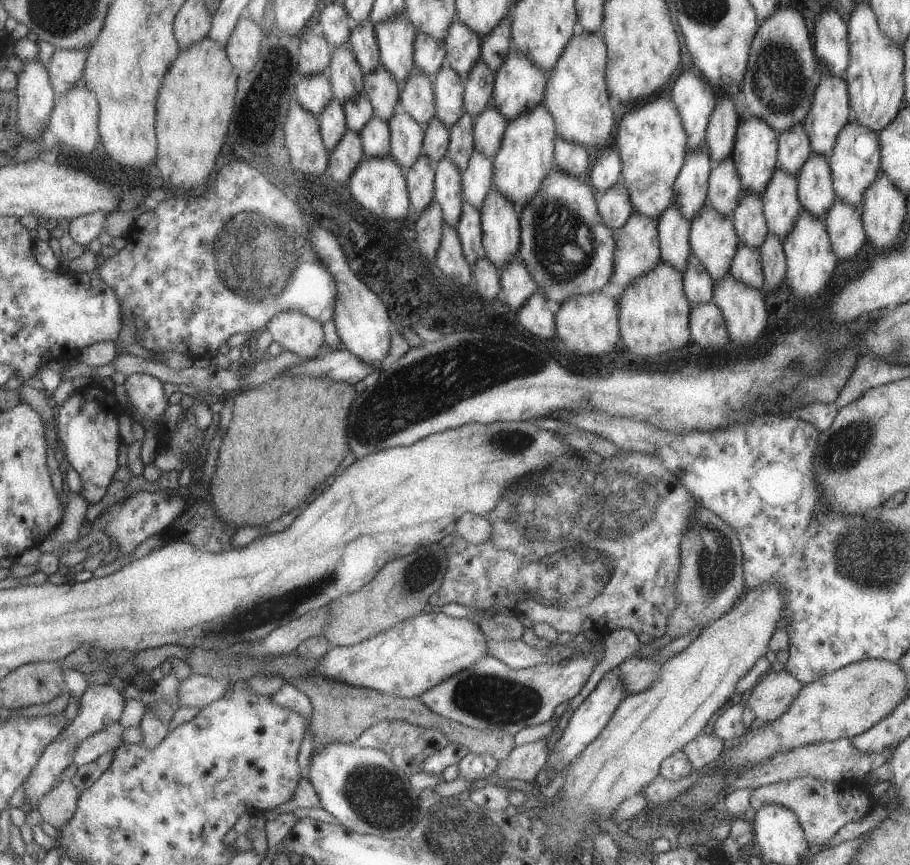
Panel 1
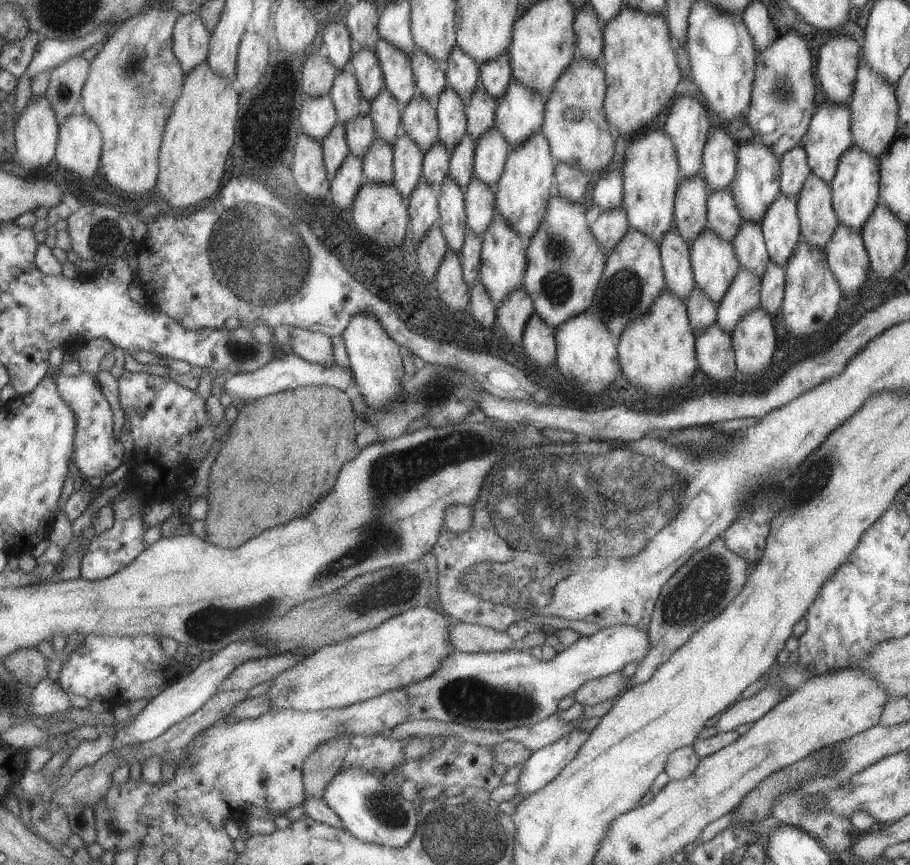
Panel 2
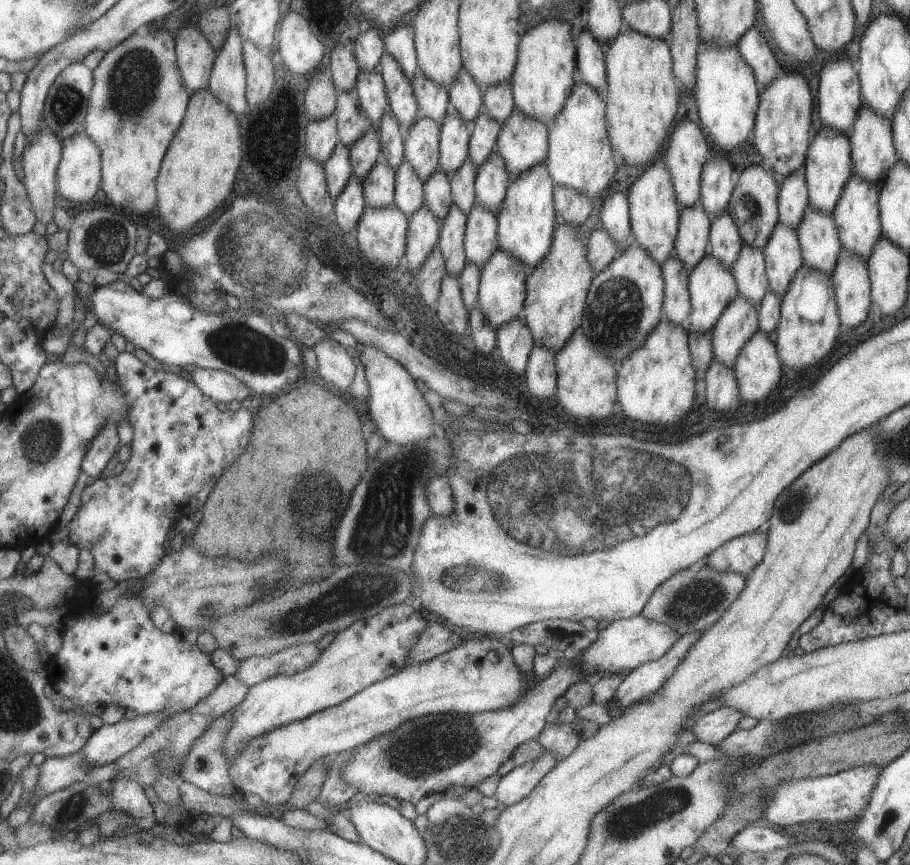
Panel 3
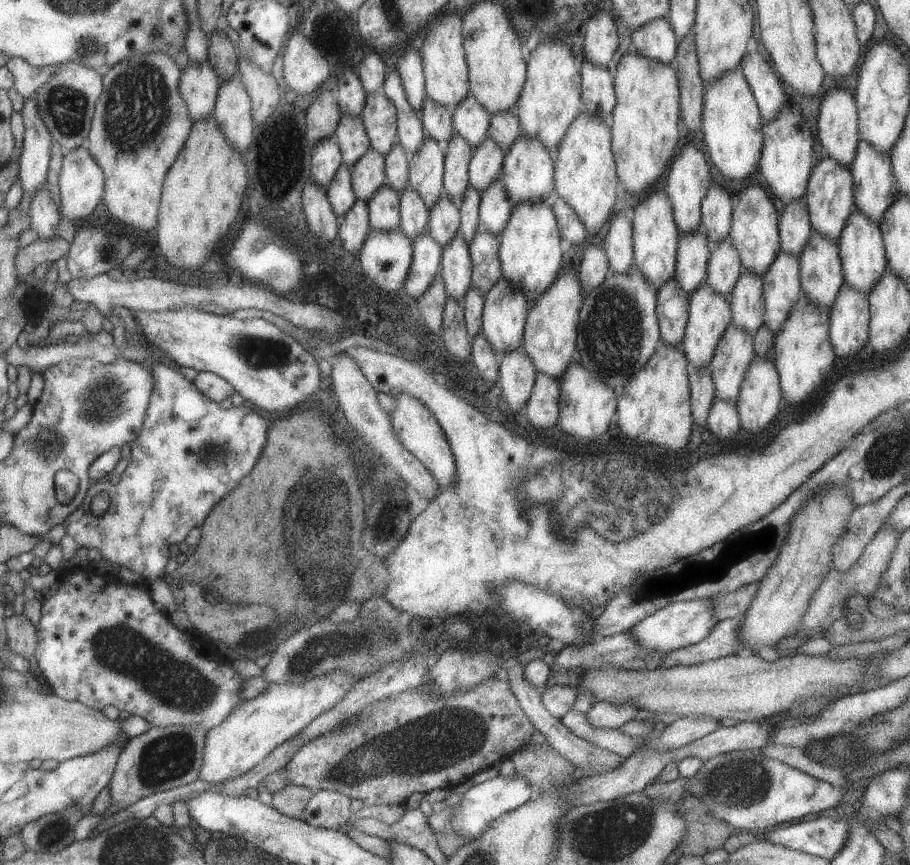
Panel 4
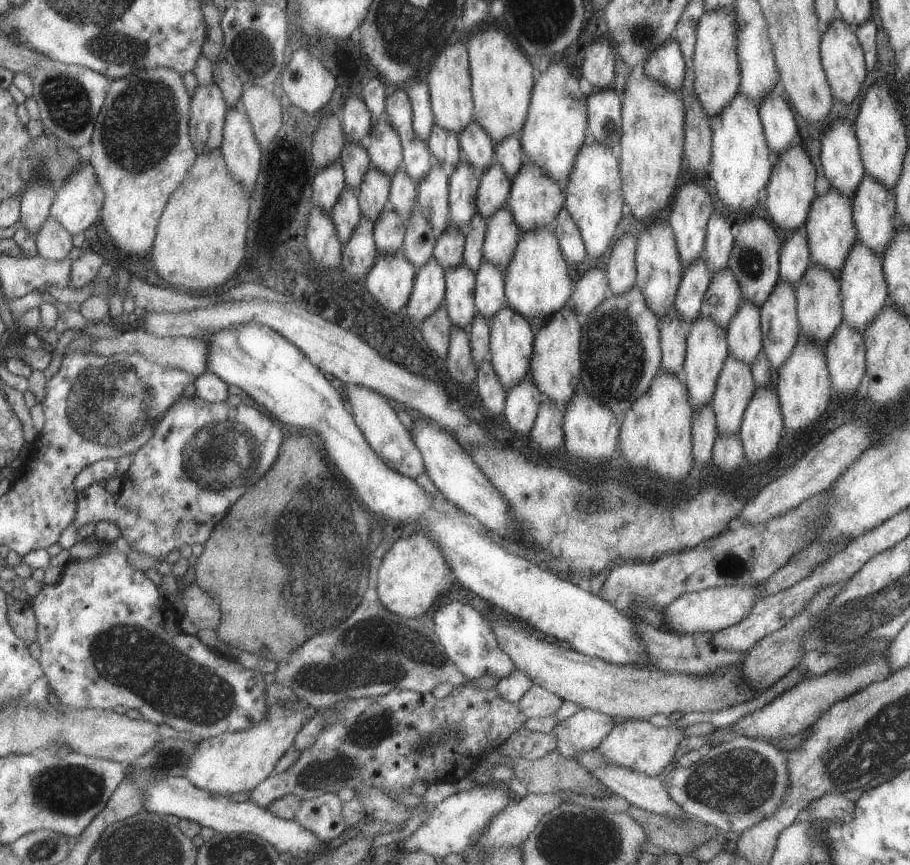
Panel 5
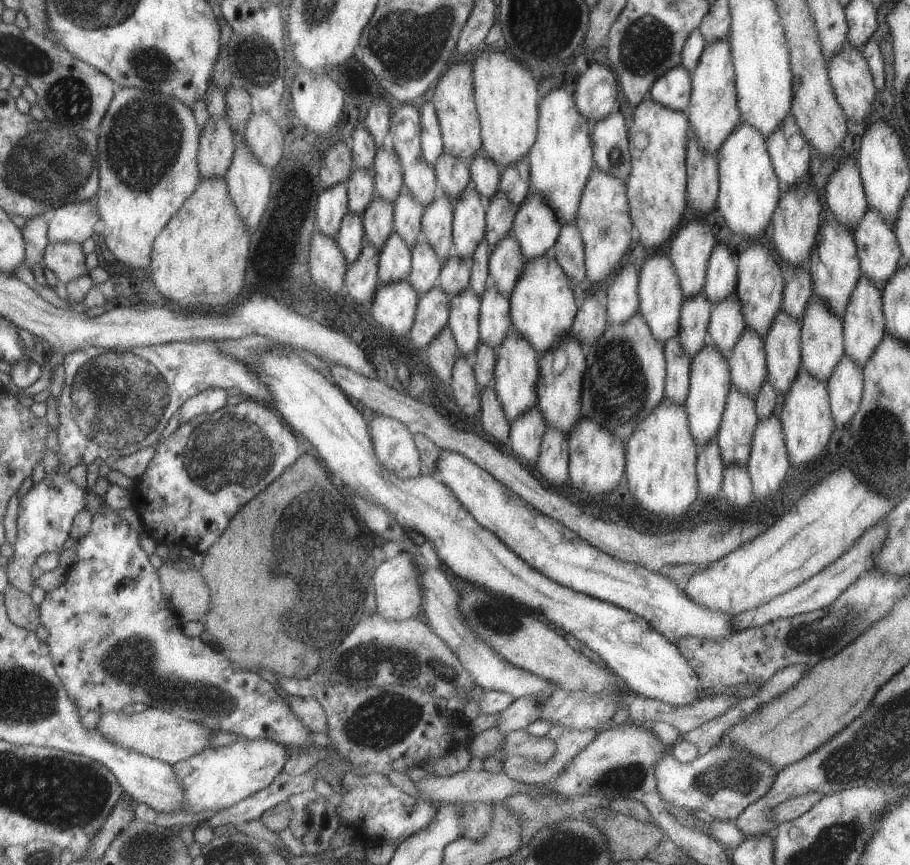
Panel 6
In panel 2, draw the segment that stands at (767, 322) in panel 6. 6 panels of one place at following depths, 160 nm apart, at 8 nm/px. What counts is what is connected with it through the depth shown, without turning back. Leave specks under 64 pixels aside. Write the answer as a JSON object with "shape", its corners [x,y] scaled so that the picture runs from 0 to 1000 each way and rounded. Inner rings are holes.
{"shape":[[[826,160],[811,165],[809,202],[800,213],[816,255],[827,255],[835,259],[843,238],[852,231],[857,220],[857,185],[853,178],[837,164]]]}

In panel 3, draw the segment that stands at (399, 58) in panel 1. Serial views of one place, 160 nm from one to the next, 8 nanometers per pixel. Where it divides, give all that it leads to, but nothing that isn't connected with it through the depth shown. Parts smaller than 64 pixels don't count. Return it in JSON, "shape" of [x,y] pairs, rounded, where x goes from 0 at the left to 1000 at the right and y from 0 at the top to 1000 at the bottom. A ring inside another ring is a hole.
{"shape":[[[425,60],[418,65],[414,82],[421,91],[429,128],[442,150],[460,134],[460,125],[451,92],[443,86],[436,71]]]}

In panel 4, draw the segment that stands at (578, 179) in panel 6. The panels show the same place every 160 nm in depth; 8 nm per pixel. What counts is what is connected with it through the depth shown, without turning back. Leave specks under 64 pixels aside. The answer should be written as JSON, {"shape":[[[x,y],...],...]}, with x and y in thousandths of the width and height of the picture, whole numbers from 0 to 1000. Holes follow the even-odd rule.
{"shape":[[[593,49],[578,62],[578,89],[564,123],[573,155],[611,173],[625,142],[642,127],[637,109],[637,82],[632,79],[630,58],[619,49]]]}

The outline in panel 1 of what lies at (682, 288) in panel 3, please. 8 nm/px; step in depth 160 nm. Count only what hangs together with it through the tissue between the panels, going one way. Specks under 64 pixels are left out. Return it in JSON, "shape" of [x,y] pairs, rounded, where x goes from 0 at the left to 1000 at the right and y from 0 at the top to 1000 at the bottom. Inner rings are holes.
{"shape":[[[737,235],[722,252],[725,298],[741,311],[752,316],[758,291],[758,254],[747,246],[745,238]]]}

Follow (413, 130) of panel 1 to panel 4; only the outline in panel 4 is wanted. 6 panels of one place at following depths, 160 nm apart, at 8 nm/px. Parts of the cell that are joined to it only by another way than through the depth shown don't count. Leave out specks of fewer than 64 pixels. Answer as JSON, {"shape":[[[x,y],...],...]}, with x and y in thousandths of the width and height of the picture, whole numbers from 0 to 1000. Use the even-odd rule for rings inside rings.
{"shape":[[[449,213],[438,225],[438,261],[453,279],[460,269],[469,267],[470,240],[465,230]]]}

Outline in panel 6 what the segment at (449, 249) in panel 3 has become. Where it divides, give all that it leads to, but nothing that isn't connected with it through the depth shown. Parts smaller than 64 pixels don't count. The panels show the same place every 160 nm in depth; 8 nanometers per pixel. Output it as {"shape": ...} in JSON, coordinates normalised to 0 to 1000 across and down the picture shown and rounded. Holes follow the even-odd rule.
{"shape":[[[513,331],[504,340],[495,342],[493,349],[491,377],[504,405],[503,412],[518,416],[522,409],[522,402],[527,397],[525,387],[526,346]]]}

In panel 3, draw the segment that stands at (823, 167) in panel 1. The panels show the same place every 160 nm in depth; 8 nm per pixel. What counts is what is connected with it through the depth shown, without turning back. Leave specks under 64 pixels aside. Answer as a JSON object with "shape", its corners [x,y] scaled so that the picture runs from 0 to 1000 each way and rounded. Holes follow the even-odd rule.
{"shape":[[[888,237],[881,245],[875,269],[881,305],[912,319],[924,287],[914,249]]]}

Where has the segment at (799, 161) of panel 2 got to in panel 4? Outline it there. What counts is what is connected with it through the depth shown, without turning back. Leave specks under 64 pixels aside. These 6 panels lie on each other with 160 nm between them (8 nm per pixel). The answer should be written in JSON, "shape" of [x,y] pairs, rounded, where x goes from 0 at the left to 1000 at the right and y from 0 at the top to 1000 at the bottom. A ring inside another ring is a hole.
{"shape":[[[884,227],[867,231],[855,246],[855,272],[857,287],[863,291],[879,295],[881,284],[893,268],[888,253],[888,240]]]}

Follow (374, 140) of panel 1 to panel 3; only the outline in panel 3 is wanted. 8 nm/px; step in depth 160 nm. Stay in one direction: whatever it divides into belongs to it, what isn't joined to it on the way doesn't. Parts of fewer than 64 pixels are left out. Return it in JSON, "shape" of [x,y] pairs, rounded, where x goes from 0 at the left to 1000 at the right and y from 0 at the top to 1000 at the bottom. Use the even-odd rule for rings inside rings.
{"shape":[[[421,183],[412,186],[397,213],[403,238],[422,239],[433,234],[433,194]]]}

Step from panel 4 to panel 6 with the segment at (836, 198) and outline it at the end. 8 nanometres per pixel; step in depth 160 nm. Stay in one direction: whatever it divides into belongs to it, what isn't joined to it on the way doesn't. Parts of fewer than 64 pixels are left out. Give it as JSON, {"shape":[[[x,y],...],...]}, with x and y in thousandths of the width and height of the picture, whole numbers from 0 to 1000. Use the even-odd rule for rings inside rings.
{"shape":[[[910,246],[905,257],[900,260],[896,273],[898,273],[896,277],[900,279],[891,287],[887,303],[892,335],[900,342],[904,354],[909,354],[913,363],[918,363],[922,370],[925,370],[929,354],[935,345],[935,335],[940,333],[940,326],[944,326],[946,319],[937,267],[918,253],[915,247]]]}

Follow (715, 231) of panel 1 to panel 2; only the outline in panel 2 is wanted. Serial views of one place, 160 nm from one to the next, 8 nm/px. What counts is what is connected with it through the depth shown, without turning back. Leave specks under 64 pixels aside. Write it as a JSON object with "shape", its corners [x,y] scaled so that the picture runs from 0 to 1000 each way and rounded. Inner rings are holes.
{"shape":[[[775,264],[767,274],[762,275],[756,286],[765,329],[781,349],[788,351],[813,306],[805,283],[788,273],[781,265]]]}

